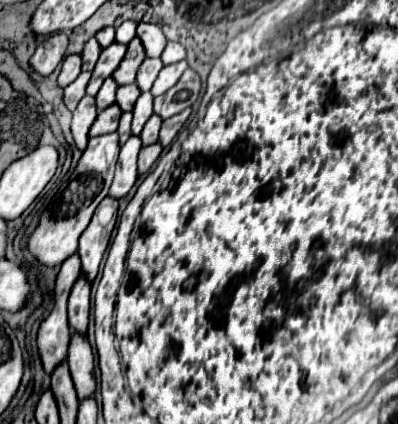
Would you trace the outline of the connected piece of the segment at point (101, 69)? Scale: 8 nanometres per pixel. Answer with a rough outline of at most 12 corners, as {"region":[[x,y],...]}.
{"region":[[111,43],[101,51],[87,85],[97,95],[103,81],[117,69],[127,45]]}

